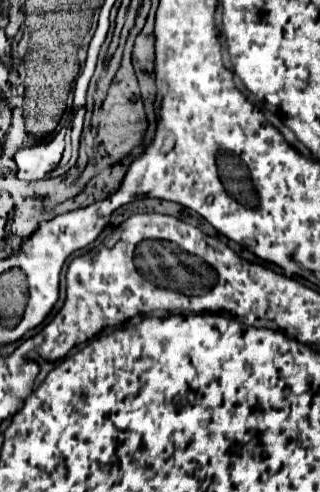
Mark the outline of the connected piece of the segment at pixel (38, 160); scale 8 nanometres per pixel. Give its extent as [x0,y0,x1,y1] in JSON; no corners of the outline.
[16,130,64,182]

